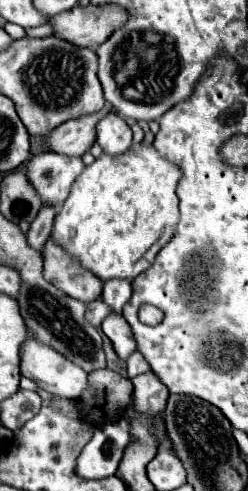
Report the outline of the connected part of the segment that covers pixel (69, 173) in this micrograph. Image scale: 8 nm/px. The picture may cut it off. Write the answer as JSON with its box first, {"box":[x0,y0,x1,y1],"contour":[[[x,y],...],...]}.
{"box":[26,151,84,207],"contour":[[[42,151],[28,161],[26,177],[48,207],[60,207],[76,177],[82,173],[84,161],[52,151]]]}

